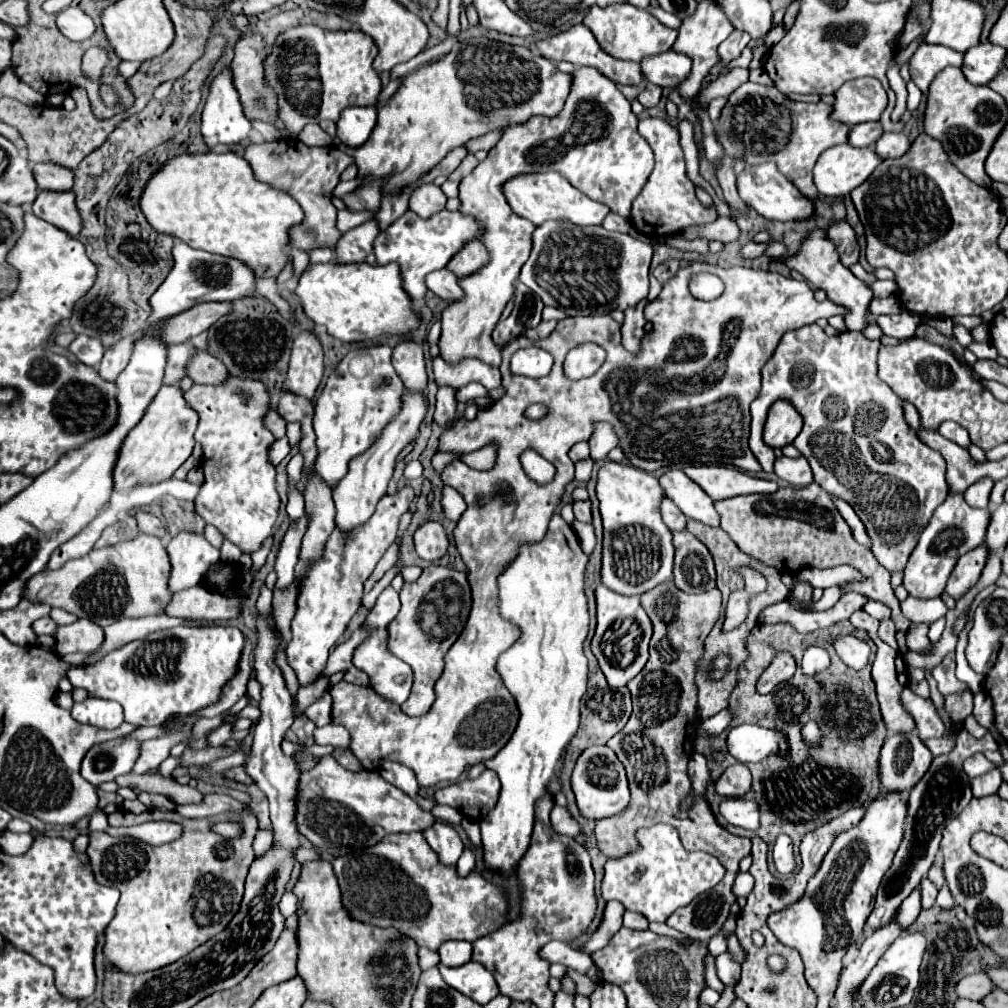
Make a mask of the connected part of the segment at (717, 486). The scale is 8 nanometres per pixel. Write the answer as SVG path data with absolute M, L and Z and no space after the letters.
M689 465L689 467L683 467L683 473L691 477L713 501L721 501L737 495L751 495L751 493L773 493L779 489L775 481L757 479L733 467Z

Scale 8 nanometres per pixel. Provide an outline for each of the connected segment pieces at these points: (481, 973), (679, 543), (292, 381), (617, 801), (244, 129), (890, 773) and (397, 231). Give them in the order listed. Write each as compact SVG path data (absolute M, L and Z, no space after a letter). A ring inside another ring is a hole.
M469 961L461 967L445 967L437 963L437 967L447 985L455 987L457 991L461 991L463 995L471 997L481 1005L489 1003L493 997L499 995L499 987L493 975L487 969L481 969L481 965L475 961Z
M675 531L675 579L685 593L703 593L715 589L715 569L709 549L689 531Z
M301 333L295 337L289 371L283 381L283 391L313 399L323 379L323 349L313 333Z
M593 745L581 753L573 769L571 783L573 783L573 793L577 799L579 813L585 819L599 821L605 817L613 817L629 805L629 783L625 777L625 769L617 759L617 755L607 745L599 745L599 747Z
M223 71L211 83L211 91L203 109L201 135L209 149L215 145L235 145L249 139L253 127L245 119L239 95L229 71Z
M895 733L885 739L881 749L881 785L883 791L907 793L929 769L931 751L913 733Z
M407 209L401 219L397 219L385 233L381 233L375 239L373 251L377 255L377 263L387 265L387 263L399 263L401 267L401 277L405 283L405 291L409 297L419 303L425 297L425 275L437 269L443 269L469 241L477 239L479 233L483 233L483 225L465 213L459 211L447 211L443 209L441 213L421 219L417 213Z

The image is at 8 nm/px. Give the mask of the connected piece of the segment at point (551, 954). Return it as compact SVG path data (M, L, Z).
M549 941L541 951L539 955L549 961L549 963L561 963L581 975L587 975L589 967L593 965L591 957L585 955L585 953L579 953L575 951L571 945L567 945L565 941Z

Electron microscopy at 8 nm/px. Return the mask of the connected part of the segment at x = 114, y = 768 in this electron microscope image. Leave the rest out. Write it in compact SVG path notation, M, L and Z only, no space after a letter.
M119 737L93 745L83 757L83 777L95 787L103 781L113 781L119 775L131 771L135 759L139 757L139 741L129 737Z

